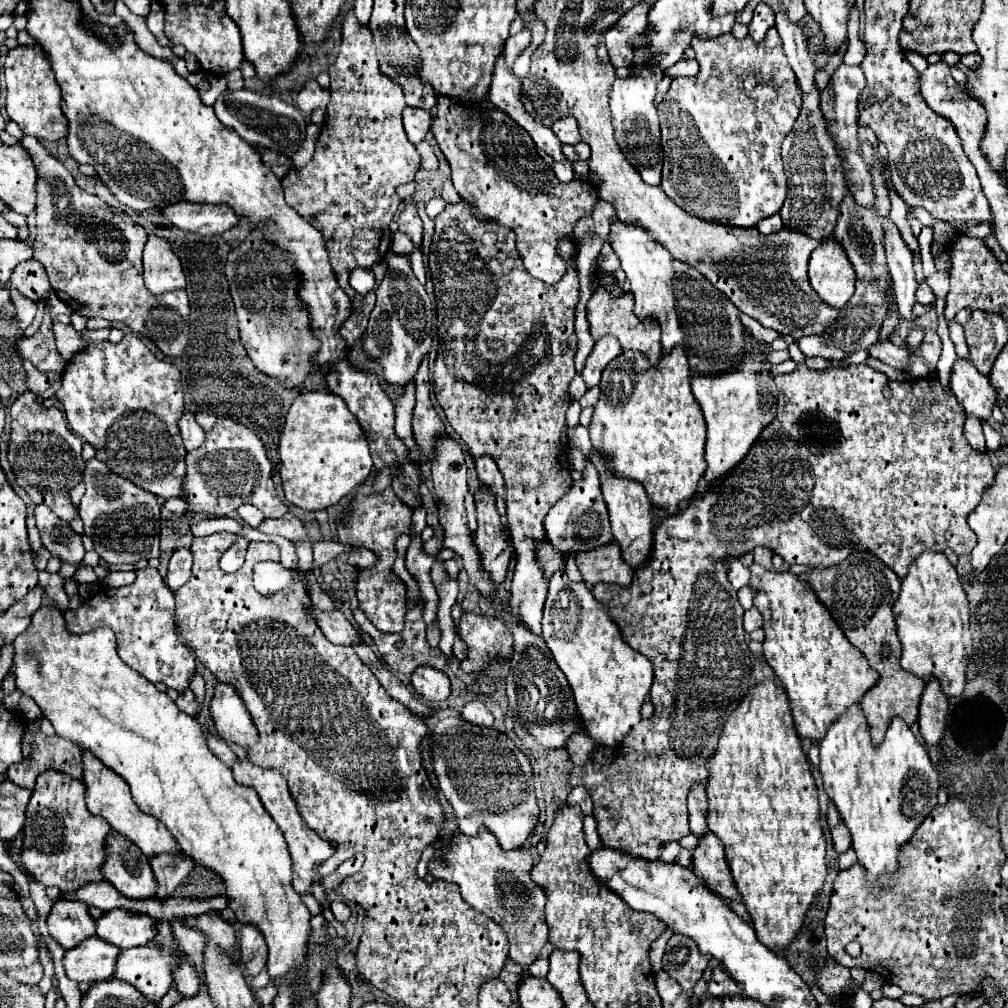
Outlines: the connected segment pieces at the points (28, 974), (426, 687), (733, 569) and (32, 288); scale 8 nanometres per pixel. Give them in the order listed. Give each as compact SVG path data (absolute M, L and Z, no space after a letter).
M32 964L32 968L20 968L20 970L12 970L10 972L12 978L20 980L20 982L26 982L26 984L38 984L42 980L42 966L40 964Z
M416 668L412 674L412 686L430 702L442 702L450 696L450 680L436 668Z
M730 560L728 580L730 580L730 584L732 584L736 590L740 590L740 588L744 588L744 586L748 584L748 580L750 580L750 570L744 568L744 566L740 564L740 560Z
M34 258L20 262L14 268L9 280L22 296L26 296L30 300L38 300L38 298L46 296L46 292L50 290L44 266Z

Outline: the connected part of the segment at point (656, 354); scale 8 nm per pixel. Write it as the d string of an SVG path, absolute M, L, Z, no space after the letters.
M602 272L596 276L596 282L598 282L598 288L594 290L592 298L588 300L588 322L590 322L590 334L594 340L598 340L600 336L606 336L606 334L614 334L620 344L622 344L622 350L640 350L648 356L650 364L656 366L660 356L662 356L662 346L660 346L660 324L654 320L654 318L644 318L640 320L634 310L632 310L632 294L628 290L622 290L620 296L612 296L610 294L610 288L608 286L614 286L614 288L620 288L620 282L618 278L610 272Z

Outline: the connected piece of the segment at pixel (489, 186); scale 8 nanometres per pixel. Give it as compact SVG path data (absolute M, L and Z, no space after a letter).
M438 94L436 108L438 114L432 122L432 134L450 164L452 184L456 192L464 200L468 200L468 204L474 208L474 214L478 210L482 216L496 220L496 224L508 226L516 232L516 248L524 260L528 274L548 284L558 282L566 272L566 264L564 260L560 260L560 256L556 256L556 244L564 236L576 240L572 236L572 228L580 216L592 214L592 208L598 200L596 186L592 182L580 182L580 180L560 184L554 178L550 166L538 156L536 146L532 144L532 138L524 132L524 128L520 128L506 112L498 108L484 108L482 104L480 106L474 104L466 108L464 102L444 94Z

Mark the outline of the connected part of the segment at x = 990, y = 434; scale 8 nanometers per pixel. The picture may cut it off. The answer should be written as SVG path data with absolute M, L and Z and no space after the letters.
M982 420L982 428L984 428L986 442L988 442L988 450L996 450L998 444L1000 444L1000 436L996 434L996 430L994 430L986 420Z

